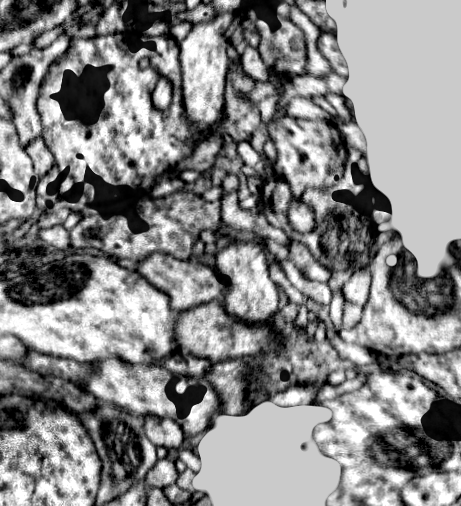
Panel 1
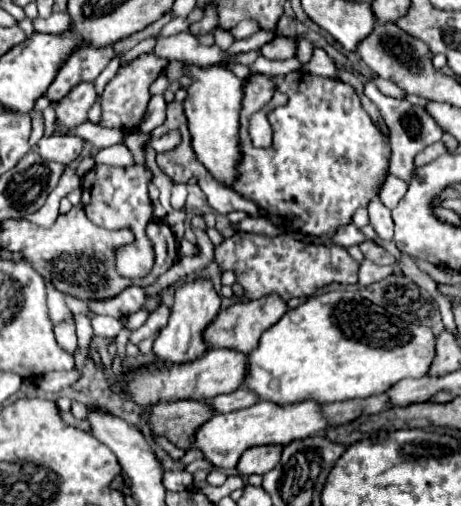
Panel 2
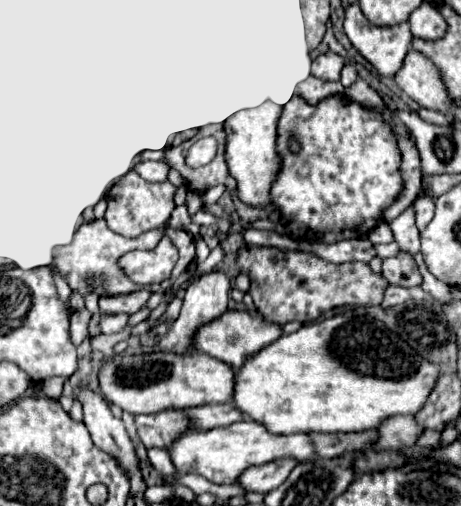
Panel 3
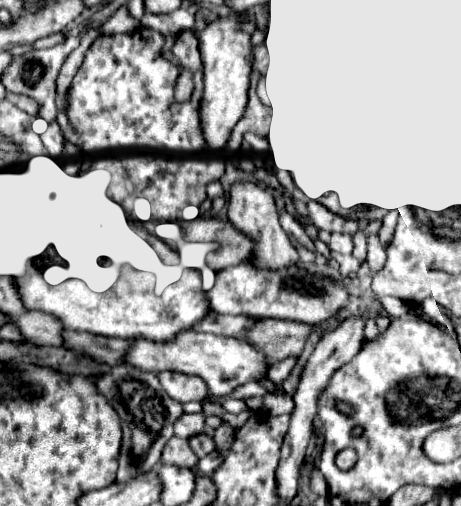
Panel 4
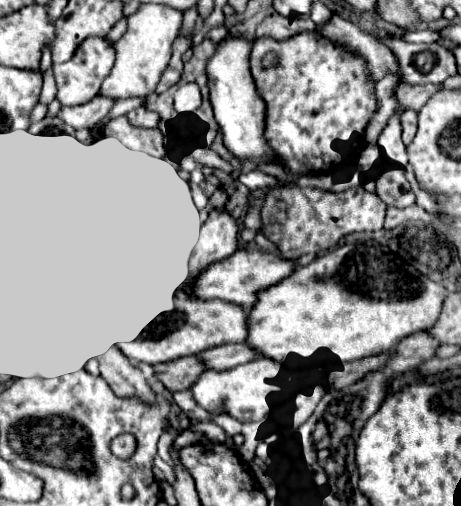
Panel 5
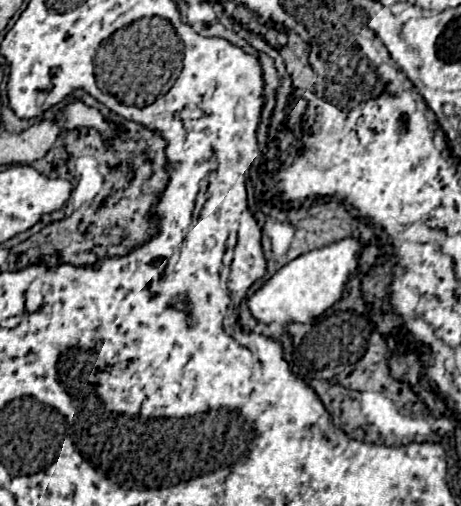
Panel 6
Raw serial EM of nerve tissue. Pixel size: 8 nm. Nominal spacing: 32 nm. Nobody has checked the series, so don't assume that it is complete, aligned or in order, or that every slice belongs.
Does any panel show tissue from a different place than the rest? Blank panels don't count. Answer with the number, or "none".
6

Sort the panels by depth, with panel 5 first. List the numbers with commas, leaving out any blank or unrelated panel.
5, 3, 4, 2, 1

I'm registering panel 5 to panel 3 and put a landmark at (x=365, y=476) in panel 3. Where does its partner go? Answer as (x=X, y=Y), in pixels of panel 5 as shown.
(x=393, y=397)

